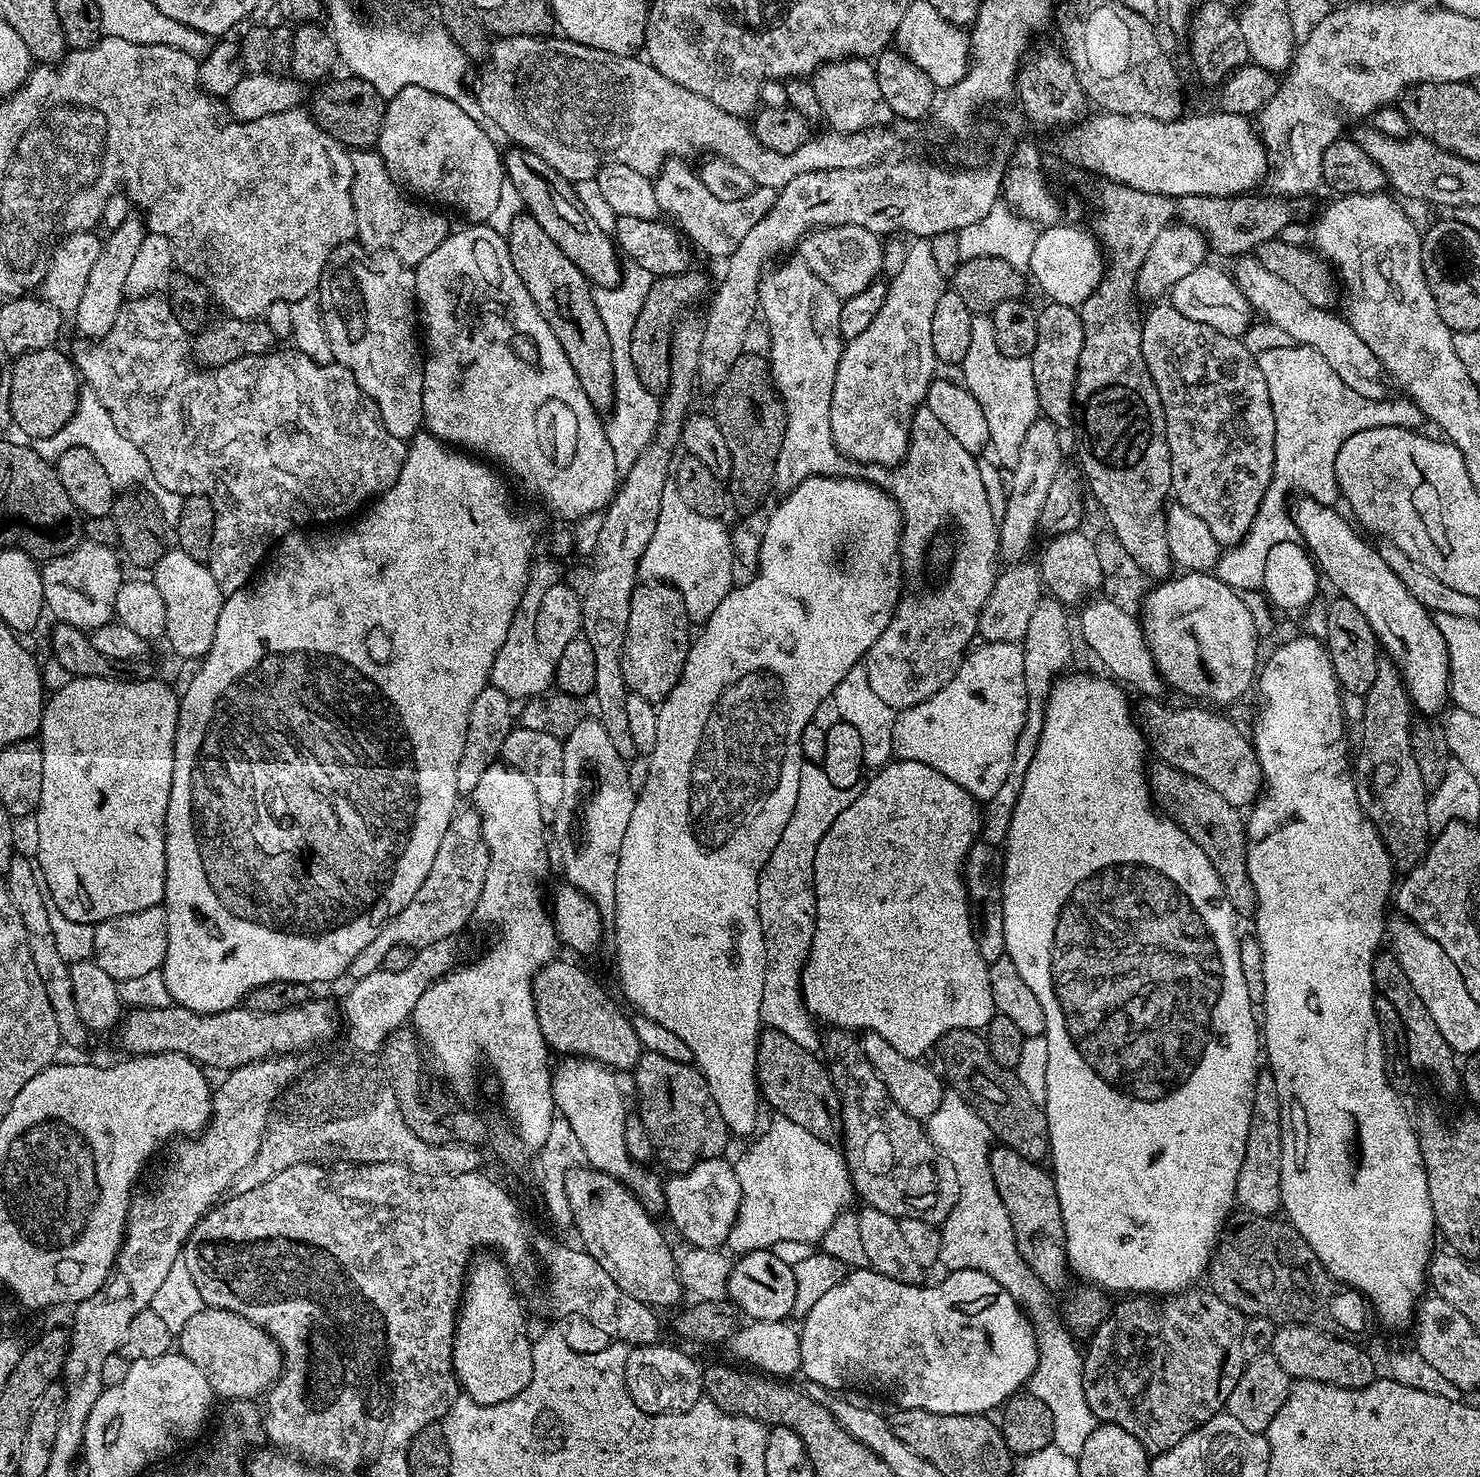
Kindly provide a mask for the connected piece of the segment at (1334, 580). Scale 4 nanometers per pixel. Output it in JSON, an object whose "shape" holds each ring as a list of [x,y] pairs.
{"shape":[[[1307,498],[1297,501],[1296,508],[1291,509],[1292,520],[1296,523],[1299,539],[1315,561],[1323,579],[1328,579],[1340,591],[1337,593],[1343,599],[1354,602],[1354,606],[1366,614],[1366,622],[1370,622],[1379,647],[1404,679],[1404,689],[1408,692],[1413,709],[1417,713],[1443,713],[1444,703],[1448,704],[1450,700],[1450,662],[1446,641],[1442,631],[1438,630],[1435,615],[1424,608],[1422,602],[1418,602],[1418,598],[1406,590],[1406,586],[1402,586],[1402,578],[1398,578],[1398,574],[1386,566],[1379,547],[1371,548],[1363,540],[1365,537],[1335,512],[1335,507]]]}

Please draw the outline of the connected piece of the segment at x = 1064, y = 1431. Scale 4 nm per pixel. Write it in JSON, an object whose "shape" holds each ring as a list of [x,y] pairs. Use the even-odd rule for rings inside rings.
{"shape":[[[945,1091],[942,1102],[926,1121],[928,1137],[942,1154],[946,1154],[946,1158],[950,1158],[950,1166],[954,1166],[958,1174],[960,1187],[954,1210],[944,1219],[939,1229],[939,1263],[943,1266],[945,1264],[945,1269],[948,1270],[969,1268],[990,1274],[990,1278],[1000,1283],[1024,1309],[1036,1330],[1037,1350],[1036,1369],[1028,1379],[1027,1391],[1032,1392],[1034,1398],[1042,1398],[1042,1402],[1046,1402],[1046,1410],[1050,1410],[1054,1418],[1052,1444],[1066,1454],[1079,1457],[1082,1446],[1086,1446],[1086,1438],[1090,1438],[1098,1423],[1082,1390],[1084,1357],[1081,1349],[1076,1349],[1076,1344],[1072,1341],[1073,1333],[1066,1327],[1065,1321],[1056,1317],[1052,1300],[1048,1297],[1051,1296],[1050,1289],[1034,1274],[1034,1270],[1030,1270],[1030,1266],[1026,1266],[1022,1254],[1018,1254],[1016,1235],[1006,1214],[1000,1191],[996,1189],[992,1167],[990,1162],[984,1164],[984,1155],[990,1150],[984,1144],[960,1144],[960,1124],[964,1124],[964,1116],[971,1116],[973,1113],[964,1112],[967,1105],[956,1092]]]}

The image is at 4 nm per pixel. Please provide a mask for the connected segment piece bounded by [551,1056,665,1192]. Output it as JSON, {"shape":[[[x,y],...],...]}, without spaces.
{"shape":[[[566,1056],[551,1073],[552,1096],[559,1115],[568,1120],[574,1134],[581,1144],[583,1159],[600,1172],[611,1173],[617,1180],[628,1185],[631,1192],[636,1188],[664,1189],[665,1181],[655,1176],[643,1164],[632,1160],[624,1151],[626,1108],[624,1096],[619,1092],[617,1073],[588,1057]]]}

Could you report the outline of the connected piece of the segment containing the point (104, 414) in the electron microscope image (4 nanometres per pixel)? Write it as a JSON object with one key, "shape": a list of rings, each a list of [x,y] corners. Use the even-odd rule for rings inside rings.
{"shape":[[[88,394],[81,399],[75,414],[70,418],[70,422],[66,422],[66,426],[62,426],[62,430],[58,430],[52,435],[50,447],[56,454],[65,452],[68,448],[90,449],[98,458],[98,462],[102,462],[106,474],[110,474],[113,484],[117,486],[136,484],[132,486],[139,486],[158,501],[161,508],[164,509],[164,520],[169,526],[175,526],[180,521],[181,496],[166,490],[162,486],[162,482],[156,480],[156,475],[153,474],[152,468],[146,462],[142,450],[138,450],[138,446],[134,446],[134,442],[130,442],[123,432],[117,430],[112,416],[95,395]]]}

